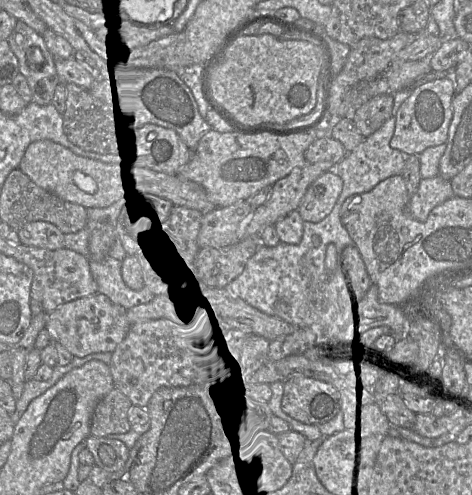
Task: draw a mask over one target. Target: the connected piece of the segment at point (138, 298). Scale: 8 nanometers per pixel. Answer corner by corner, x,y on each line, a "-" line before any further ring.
106,256
101,261
90,261
90,270
98,293
125,309
147,303
154,297
145,287
140,290
129,288
122,278
122,262
115,258

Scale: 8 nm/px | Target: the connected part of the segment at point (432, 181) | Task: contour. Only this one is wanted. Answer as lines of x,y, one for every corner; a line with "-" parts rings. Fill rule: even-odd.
439,174
432,178
421,178
417,191
410,196
409,212
415,219
424,222
434,207
454,196
450,180

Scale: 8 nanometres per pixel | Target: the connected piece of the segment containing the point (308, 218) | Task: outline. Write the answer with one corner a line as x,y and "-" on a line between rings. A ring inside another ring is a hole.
332,172
320,175
307,189
297,209
304,222
317,223
334,208
342,191
342,179

